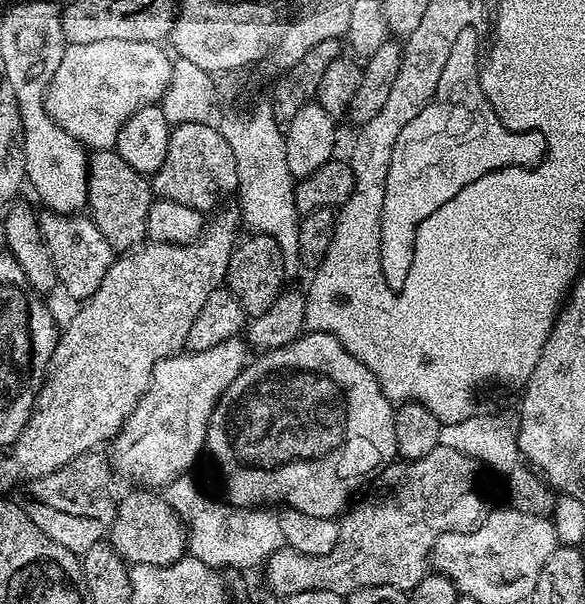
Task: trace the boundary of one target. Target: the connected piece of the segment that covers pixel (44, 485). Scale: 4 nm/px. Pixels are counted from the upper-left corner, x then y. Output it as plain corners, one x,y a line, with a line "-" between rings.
91,451
69,461
64,467
29,482
29,496
40,503
48,504
65,514
98,519
110,527
117,519
120,493
114,490
116,474
110,466
109,456
102,451

